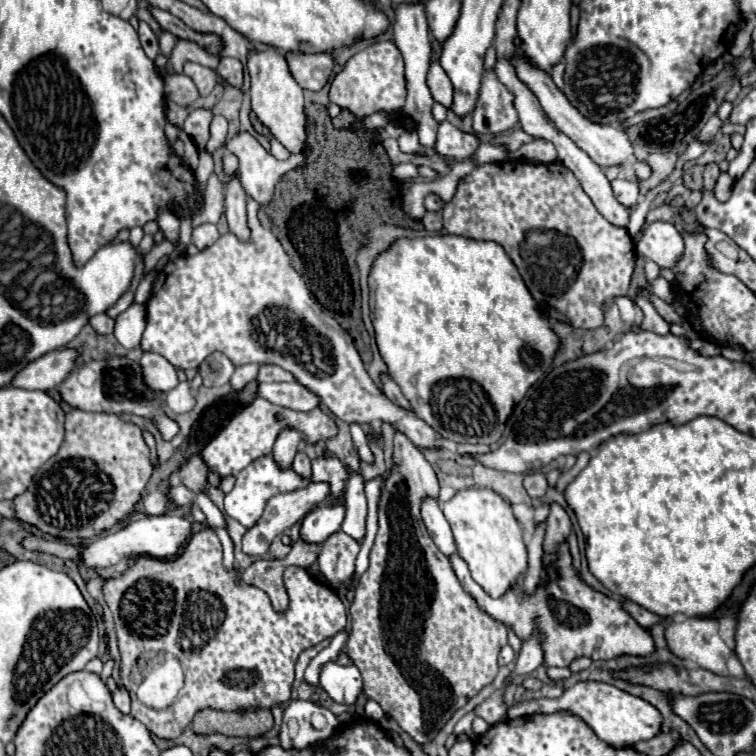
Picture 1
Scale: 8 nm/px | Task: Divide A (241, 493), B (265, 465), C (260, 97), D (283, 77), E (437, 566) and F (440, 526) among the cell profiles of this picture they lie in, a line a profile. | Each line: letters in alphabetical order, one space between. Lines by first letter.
A B
C D
E
F

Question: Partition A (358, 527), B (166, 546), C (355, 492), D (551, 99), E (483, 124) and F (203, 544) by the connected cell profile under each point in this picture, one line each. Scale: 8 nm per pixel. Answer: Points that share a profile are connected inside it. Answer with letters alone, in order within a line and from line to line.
A C
B
D
E
F

